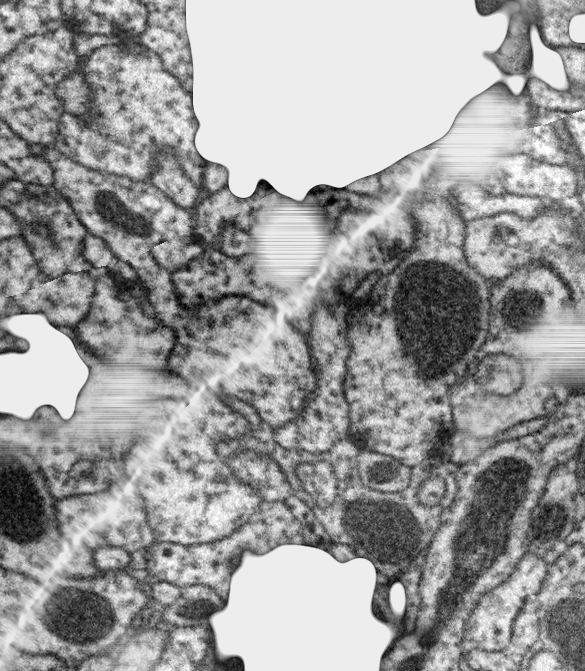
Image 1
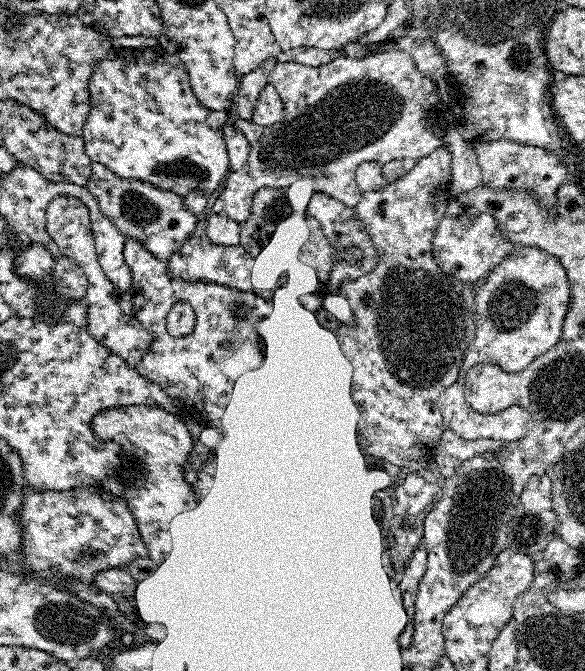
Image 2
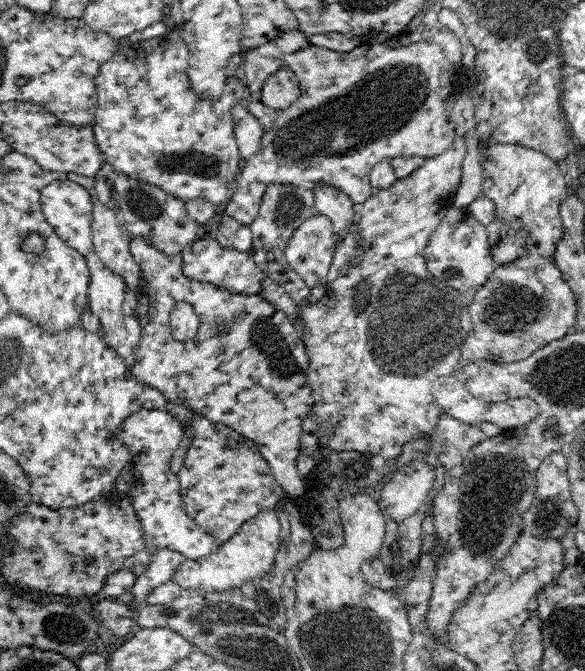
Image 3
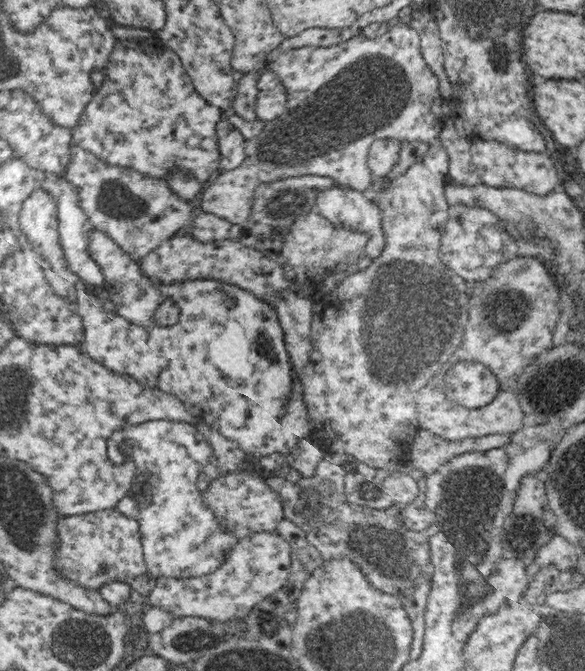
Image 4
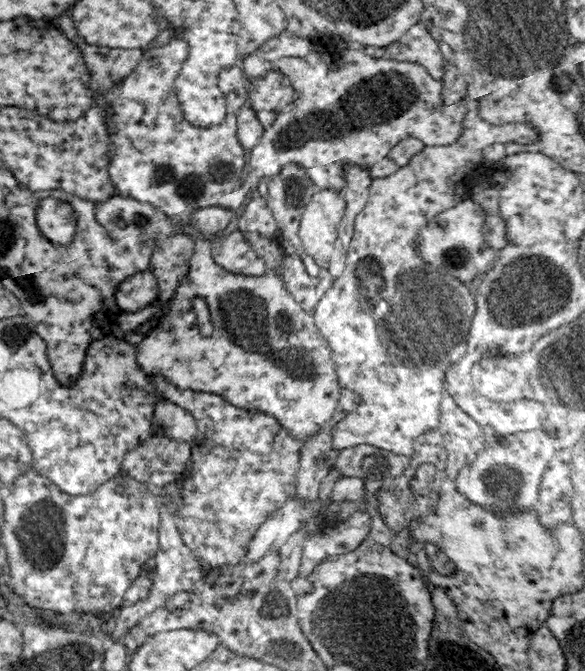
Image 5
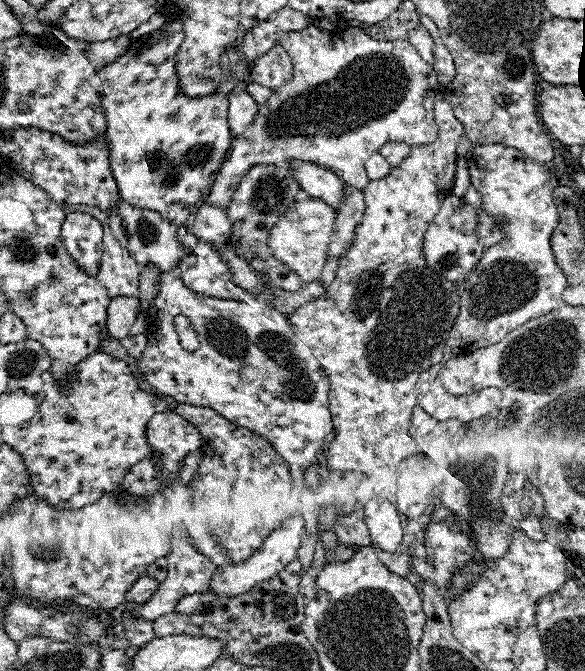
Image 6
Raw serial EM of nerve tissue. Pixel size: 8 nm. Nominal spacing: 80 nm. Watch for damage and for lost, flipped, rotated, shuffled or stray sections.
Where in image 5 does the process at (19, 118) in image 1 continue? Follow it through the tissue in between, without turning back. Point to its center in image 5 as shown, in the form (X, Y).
(25, 62)

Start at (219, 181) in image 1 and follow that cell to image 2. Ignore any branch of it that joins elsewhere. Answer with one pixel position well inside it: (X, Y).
(237, 145)

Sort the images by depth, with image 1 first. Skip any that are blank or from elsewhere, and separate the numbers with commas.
1, 4, 2, 3, 6, 5

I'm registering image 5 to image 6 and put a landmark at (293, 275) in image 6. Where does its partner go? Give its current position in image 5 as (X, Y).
(312, 266)

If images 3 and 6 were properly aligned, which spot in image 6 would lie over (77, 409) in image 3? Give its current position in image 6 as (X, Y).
(86, 413)

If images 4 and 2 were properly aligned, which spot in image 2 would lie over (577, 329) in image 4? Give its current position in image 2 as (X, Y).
(578, 329)

